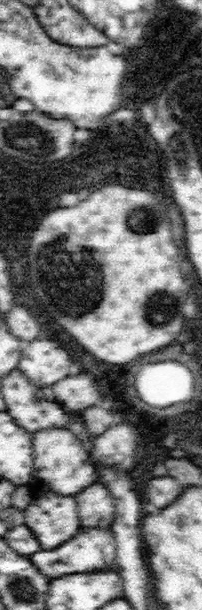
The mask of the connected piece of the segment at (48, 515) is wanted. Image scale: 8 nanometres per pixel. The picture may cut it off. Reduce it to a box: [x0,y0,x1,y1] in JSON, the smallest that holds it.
[23,489,80,550]

